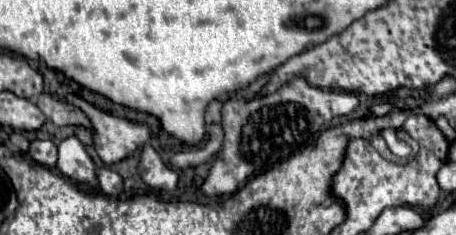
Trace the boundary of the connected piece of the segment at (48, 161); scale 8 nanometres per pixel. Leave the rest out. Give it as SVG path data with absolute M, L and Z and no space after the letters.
M33 141L29 155L45 167L53 169L57 165L57 147L53 141Z

